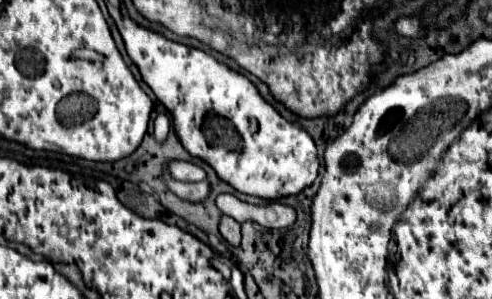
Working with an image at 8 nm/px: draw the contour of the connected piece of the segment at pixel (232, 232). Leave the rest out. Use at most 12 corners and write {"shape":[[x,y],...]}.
{"shape":[[221,215],[219,231],[231,245],[241,243],[241,225]]}

